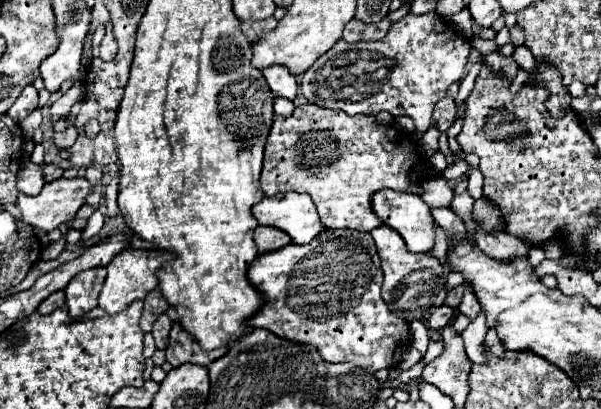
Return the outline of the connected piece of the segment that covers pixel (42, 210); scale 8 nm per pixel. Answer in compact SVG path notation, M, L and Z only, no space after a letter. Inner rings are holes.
M58 178L46 182L38 196L18 194L16 208L24 224L50 232L78 212L88 196L88 188L90 184L84 178Z

